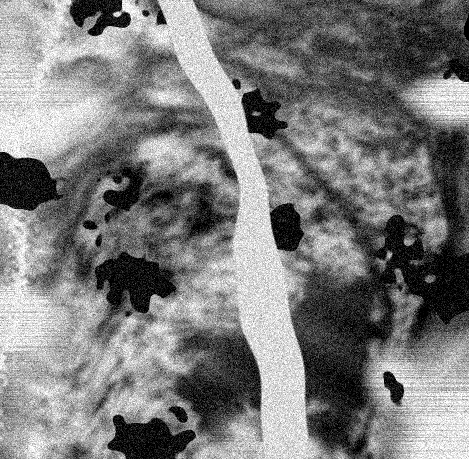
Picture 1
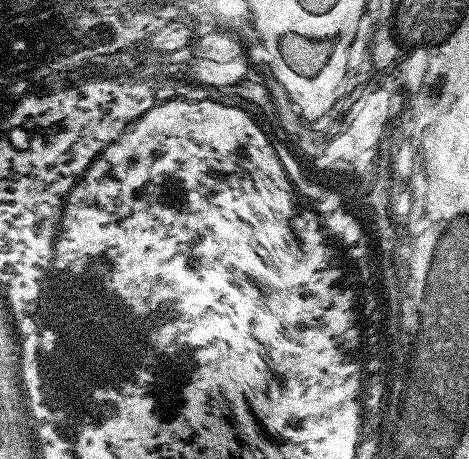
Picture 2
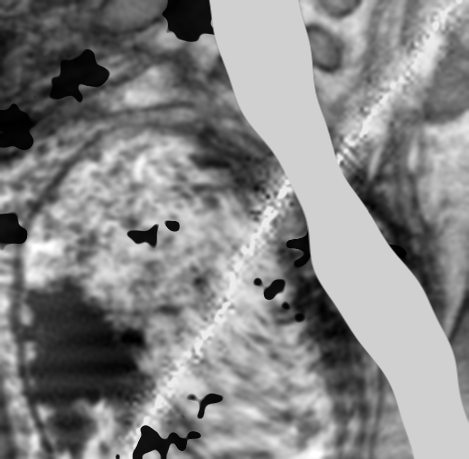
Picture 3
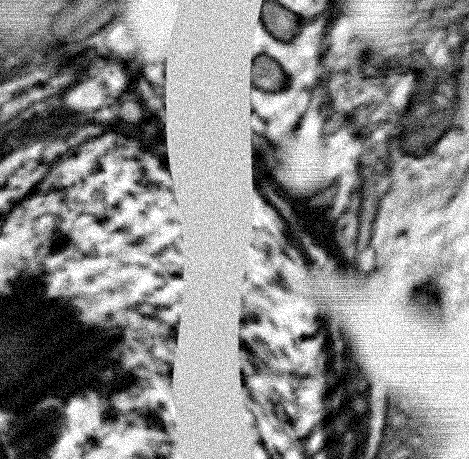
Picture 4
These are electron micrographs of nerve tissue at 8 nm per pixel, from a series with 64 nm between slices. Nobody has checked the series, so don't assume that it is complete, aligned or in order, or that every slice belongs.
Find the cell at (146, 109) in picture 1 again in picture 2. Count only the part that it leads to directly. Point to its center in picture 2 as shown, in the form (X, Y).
(256, 93)

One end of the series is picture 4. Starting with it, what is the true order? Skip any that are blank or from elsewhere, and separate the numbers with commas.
4, 3, 1, 2

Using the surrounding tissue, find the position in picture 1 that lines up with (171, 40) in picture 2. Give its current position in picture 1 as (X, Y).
(246, 54)

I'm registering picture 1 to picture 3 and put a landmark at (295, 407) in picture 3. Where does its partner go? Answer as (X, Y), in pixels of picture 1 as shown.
(67, 443)

